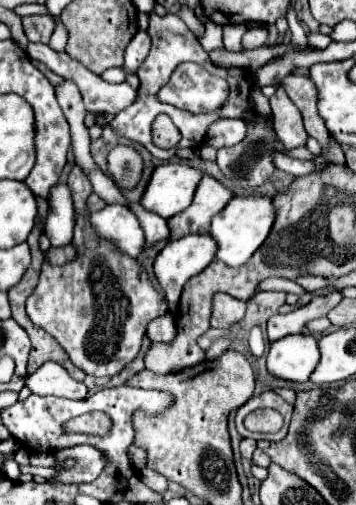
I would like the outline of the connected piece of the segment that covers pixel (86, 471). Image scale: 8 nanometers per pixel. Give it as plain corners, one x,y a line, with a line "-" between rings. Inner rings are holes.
88,444
60,450
54,456
58,462
64,462
66,458
76,460
76,466
70,470
56,466
58,478
54,478
54,482
94,482
102,474
102,470
108,466
106,456
98,448
88,446

